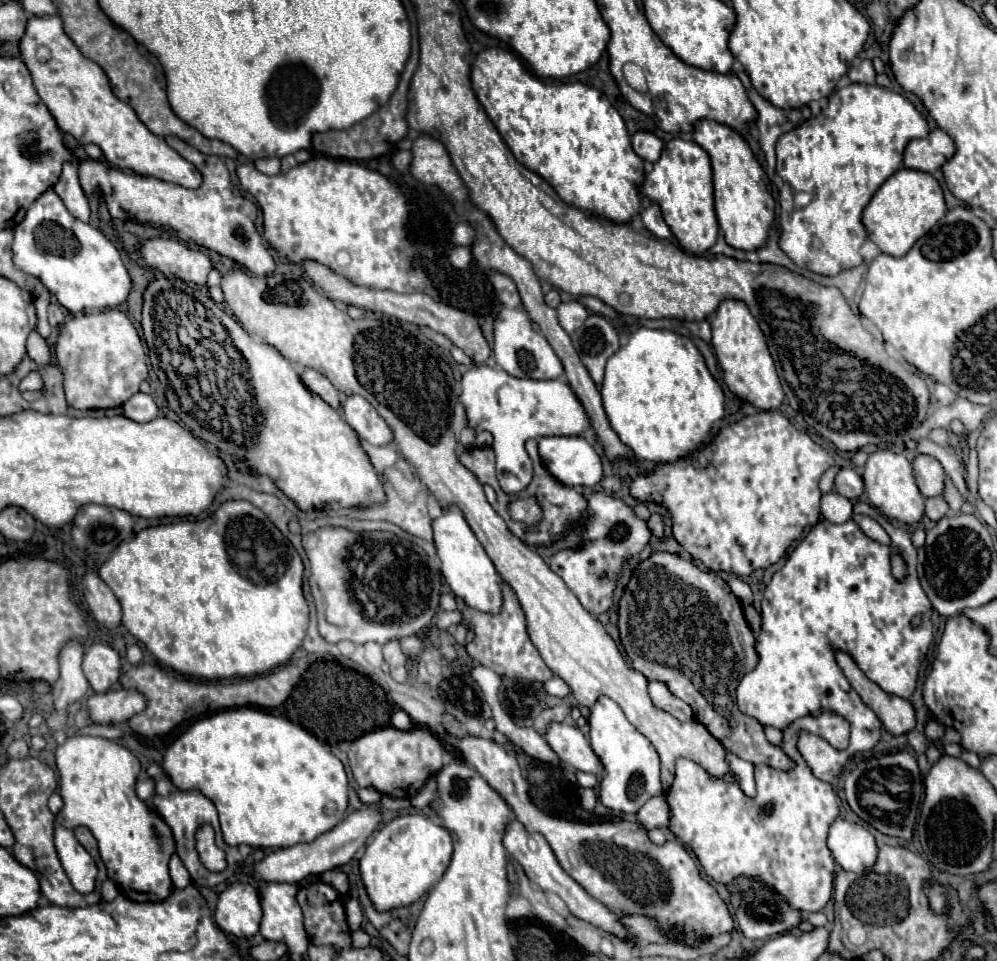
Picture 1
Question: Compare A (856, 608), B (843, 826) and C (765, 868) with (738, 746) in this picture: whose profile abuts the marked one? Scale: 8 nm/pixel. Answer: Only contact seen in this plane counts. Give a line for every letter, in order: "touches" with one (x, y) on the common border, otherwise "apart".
A: touches (741, 679)
B: apart
C: touches (775, 767)

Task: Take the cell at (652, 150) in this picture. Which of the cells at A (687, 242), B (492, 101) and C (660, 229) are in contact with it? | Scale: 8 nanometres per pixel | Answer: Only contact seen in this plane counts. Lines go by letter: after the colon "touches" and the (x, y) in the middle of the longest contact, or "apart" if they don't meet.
A: touches (660, 154)
B: touches (634, 151)
C: apart

